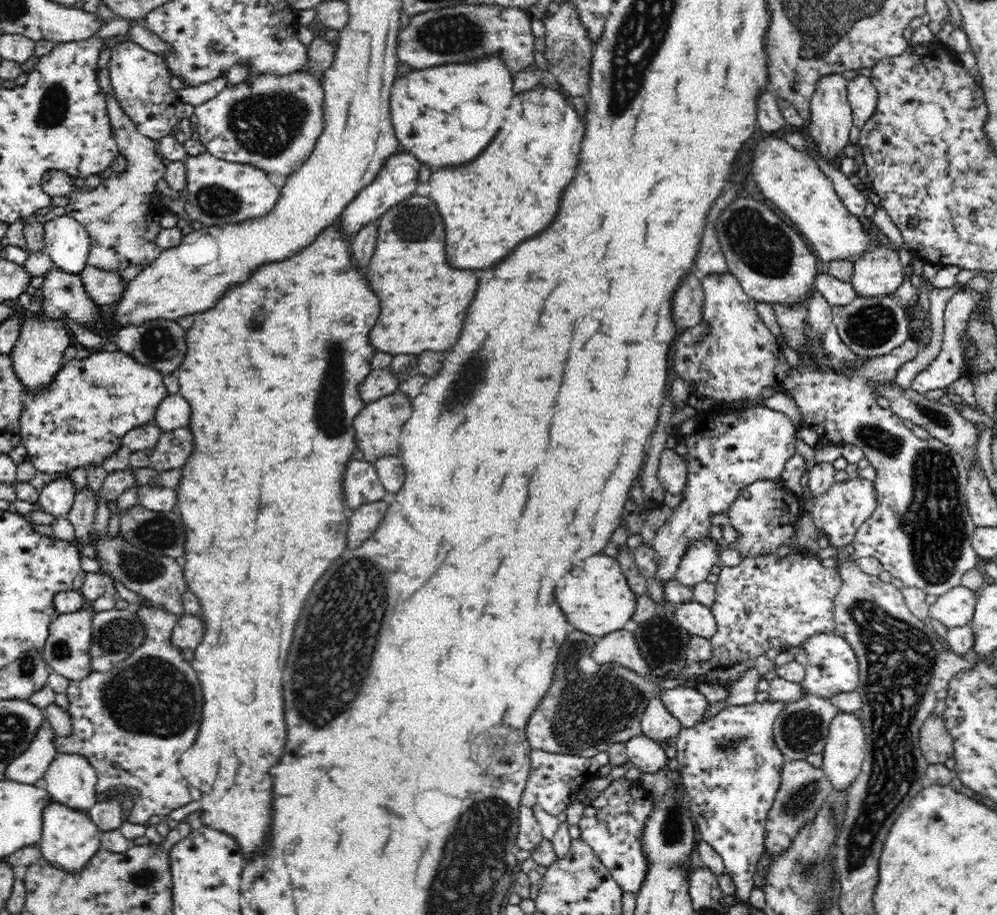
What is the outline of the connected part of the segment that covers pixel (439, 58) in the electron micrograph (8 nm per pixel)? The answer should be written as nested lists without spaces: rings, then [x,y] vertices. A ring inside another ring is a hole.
[[[458,5],[429,10],[409,18],[407,28],[399,31],[397,57],[412,69],[424,69],[442,64],[474,62],[486,56],[503,60],[507,70],[516,74],[535,66],[532,18],[522,7],[500,5]]]

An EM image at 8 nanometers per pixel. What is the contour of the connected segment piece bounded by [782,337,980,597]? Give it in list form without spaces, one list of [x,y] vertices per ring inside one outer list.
[[[912,337],[884,356],[870,357],[864,364],[855,364],[848,373],[816,367],[813,362],[815,356],[807,356],[809,352],[802,352],[799,355],[799,366],[791,368],[782,391],[796,401],[803,427],[812,429],[818,435],[816,447],[828,442],[839,446],[852,444],[863,450],[869,464],[876,469],[876,510],[856,531],[852,542],[855,548],[854,556],[874,557],[882,563],[883,570],[890,572],[891,578],[898,578],[906,586],[916,587],[926,594],[939,597],[951,588],[960,586],[962,575],[975,569],[980,559],[971,543],[976,526],[968,513],[966,502],[968,466],[962,455],[950,450],[941,440],[934,437],[926,440],[916,437],[912,429],[908,429],[903,423],[904,420],[892,409],[880,407],[876,403],[878,396],[875,394],[880,385],[892,384],[896,380],[898,368],[904,366],[905,362],[914,360],[918,352],[919,343]]]

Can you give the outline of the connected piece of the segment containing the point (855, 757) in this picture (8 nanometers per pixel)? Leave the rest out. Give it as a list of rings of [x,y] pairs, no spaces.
[[[839,711],[830,724],[821,764],[835,790],[847,791],[859,776],[867,752],[865,738],[860,719],[852,713]]]

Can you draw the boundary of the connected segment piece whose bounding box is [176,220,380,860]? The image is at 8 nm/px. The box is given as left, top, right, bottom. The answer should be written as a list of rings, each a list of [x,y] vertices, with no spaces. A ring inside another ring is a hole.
[[[336,220],[332,226],[328,226],[326,230],[322,230],[322,233],[310,244],[307,248],[301,250],[298,255],[295,255],[293,258],[288,258],[283,262],[276,262],[271,264],[266,264],[260,266],[256,273],[253,273],[246,282],[242,284],[236,284],[232,288],[228,288],[223,298],[218,300],[218,303],[212,310],[206,310],[206,312],[198,311],[193,314],[192,328],[186,332],[186,342],[188,342],[188,350],[186,350],[186,360],[182,360],[182,366],[176,370],[176,378],[180,382],[179,393],[190,402],[192,406],[192,420],[189,422],[190,431],[194,435],[194,452],[188,457],[188,460],[185,462],[182,467],[182,478],[179,484],[176,486],[177,489],[177,504],[176,512],[180,515],[182,519],[182,524],[184,525],[185,532],[185,548],[184,548],[184,557],[182,559],[183,575],[186,582],[187,590],[192,591],[198,599],[200,599],[200,617],[204,621],[204,636],[199,642],[199,645],[193,650],[193,660],[191,662],[192,668],[196,671],[198,679],[200,679],[200,685],[202,685],[202,694],[203,694],[203,714],[200,722],[199,734],[194,745],[182,754],[178,759],[177,766],[180,769],[181,774],[184,776],[184,779],[190,784],[191,787],[195,787],[198,791],[201,792],[200,802],[202,804],[201,811],[199,811],[194,817],[193,820],[196,824],[206,825],[214,827],[216,830],[226,831],[226,833],[232,835],[236,839],[237,844],[243,849],[244,860],[252,859],[252,856],[256,856],[256,852],[266,844],[266,836],[268,836],[268,828],[270,828],[270,802],[272,802],[272,782],[270,782],[270,766],[274,762],[278,762],[278,758],[282,756],[282,750],[284,750],[284,744],[286,744],[286,720],[284,719],[284,699],[283,699],[283,680],[282,673],[286,664],[287,656],[289,655],[289,650],[291,647],[291,642],[293,641],[293,632],[295,631],[294,626],[298,622],[298,616],[302,612],[302,606],[306,602],[306,596],[310,594],[314,582],[318,582],[318,578],[328,570],[328,566],[344,552],[347,544],[347,532],[349,525],[349,514],[351,511],[346,509],[346,504],[343,501],[343,490],[342,490],[342,479],[343,474],[346,468],[346,465],[350,462],[352,452],[356,450],[357,444],[355,443],[355,432],[353,427],[354,417],[366,406],[366,404],[361,399],[361,396],[357,393],[358,385],[370,374],[372,367],[370,367],[369,360],[376,354],[370,346],[368,346],[368,332],[370,328],[374,326],[376,318],[378,318],[378,298],[376,294],[370,290],[370,286],[366,284],[366,278],[364,278],[364,270],[358,269],[354,263],[352,263],[352,255],[350,255],[350,245],[352,240],[346,239],[342,235],[341,230],[339,230],[339,220]]]

